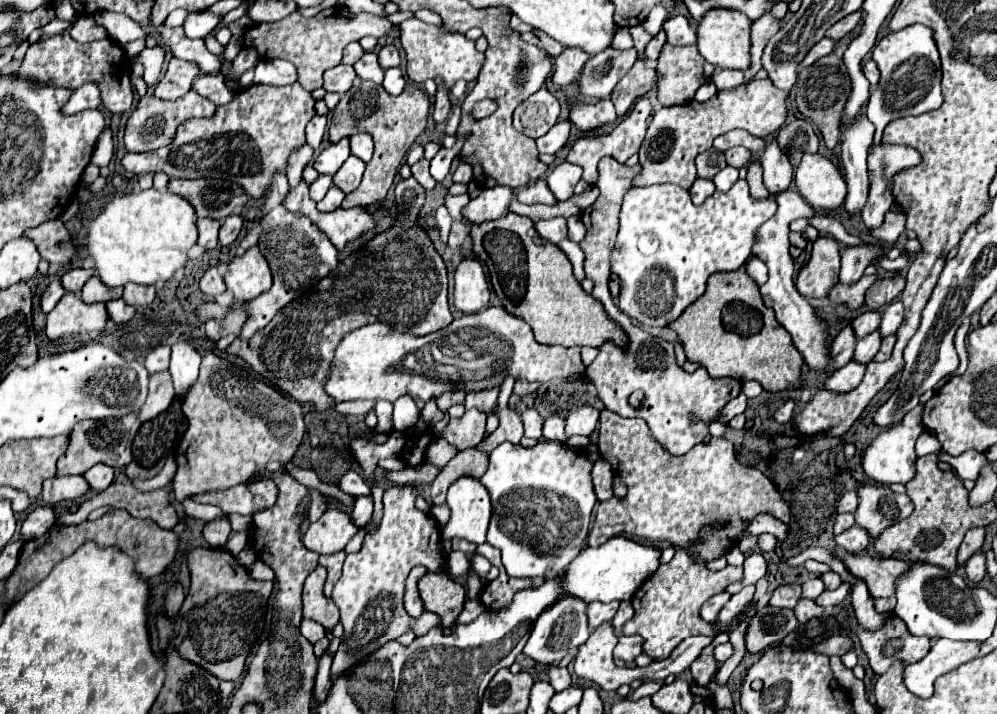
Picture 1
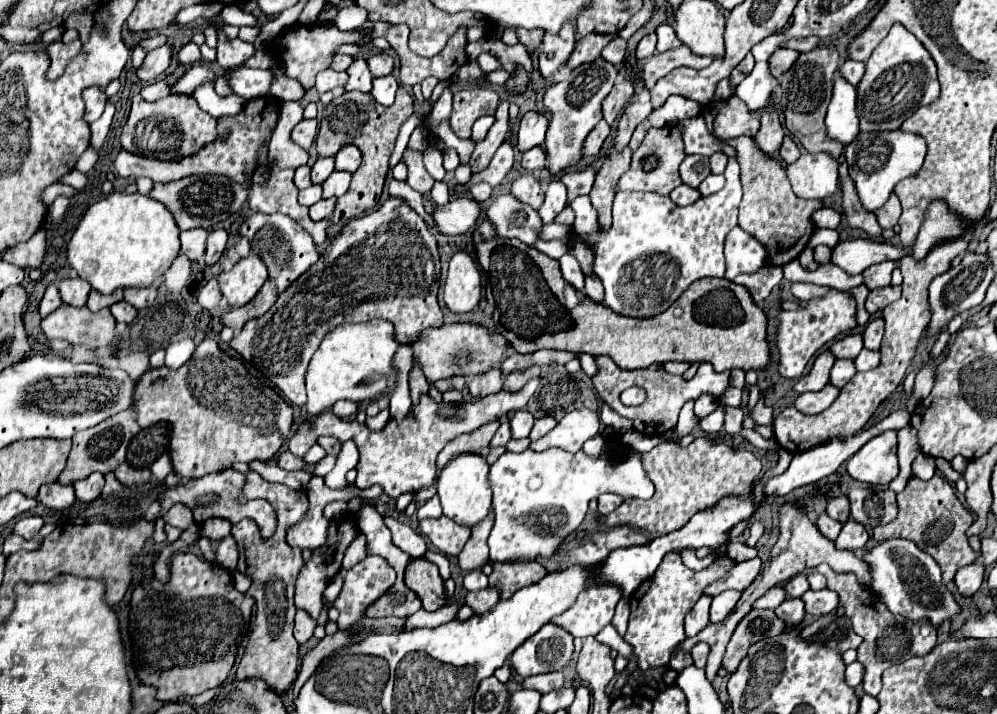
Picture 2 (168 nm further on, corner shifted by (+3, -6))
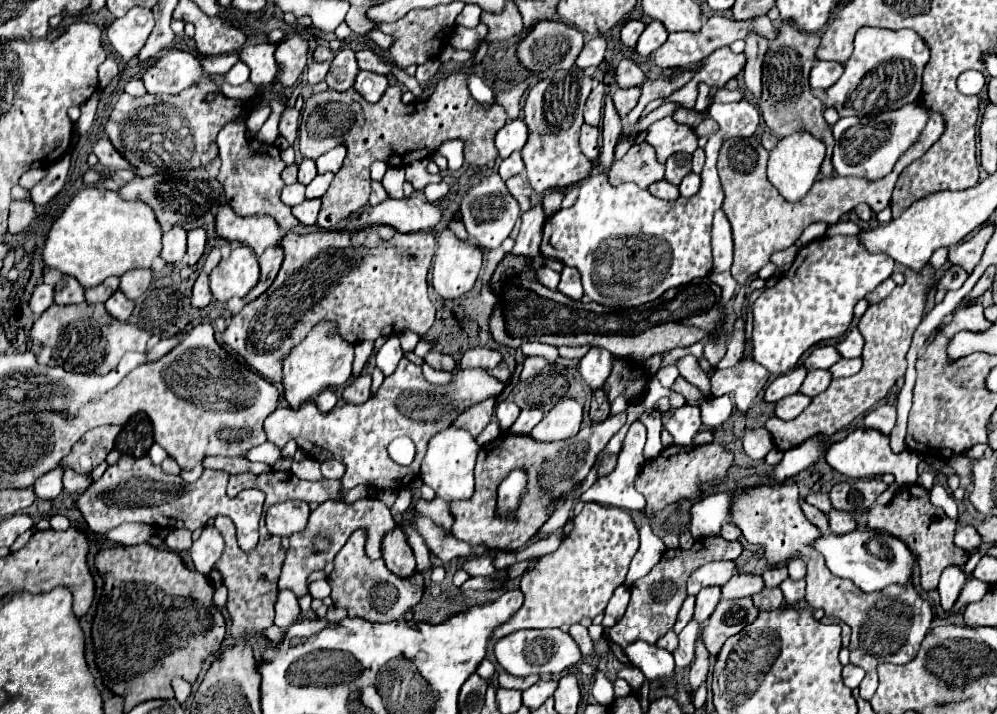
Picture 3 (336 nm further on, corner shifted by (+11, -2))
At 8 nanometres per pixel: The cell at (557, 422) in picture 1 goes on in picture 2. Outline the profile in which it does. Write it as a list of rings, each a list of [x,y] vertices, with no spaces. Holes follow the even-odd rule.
[[[543,416],[543,418],[539,418],[539,420],[535,420],[535,424],[533,424],[533,430],[531,430],[531,434],[529,434],[529,440],[539,440],[541,436],[545,436],[551,428],[555,428],[555,418],[551,418],[551,416]]]

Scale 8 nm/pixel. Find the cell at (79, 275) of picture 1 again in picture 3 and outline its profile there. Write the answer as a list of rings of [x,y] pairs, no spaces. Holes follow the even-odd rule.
[[[63,276],[55,286],[55,302],[57,304],[81,304],[83,298],[83,286],[73,276]]]

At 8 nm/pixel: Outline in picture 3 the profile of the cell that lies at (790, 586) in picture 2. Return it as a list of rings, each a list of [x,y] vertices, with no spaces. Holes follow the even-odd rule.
[[[777,566],[777,568],[769,568],[763,572],[763,580],[765,580],[765,588],[777,588],[783,580],[789,578],[787,566]]]

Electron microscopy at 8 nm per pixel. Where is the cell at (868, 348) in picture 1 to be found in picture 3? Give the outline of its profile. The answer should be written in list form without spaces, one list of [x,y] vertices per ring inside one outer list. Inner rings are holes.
[[[811,370],[805,378],[805,384],[801,386],[801,392],[813,398],[813,396],[821,394],[823,390],[827,390],[831,380],[833,380],[833,376],[829,370]]]

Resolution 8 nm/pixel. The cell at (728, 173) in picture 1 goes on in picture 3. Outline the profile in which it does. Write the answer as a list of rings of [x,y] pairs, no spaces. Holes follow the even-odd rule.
[[[691,172],[683,178],[683,182],[679,186],[679,192],[681,192],[681,196],[693,196],[693,194],[699,192],[699,188],[701,188],[701,176]]]

